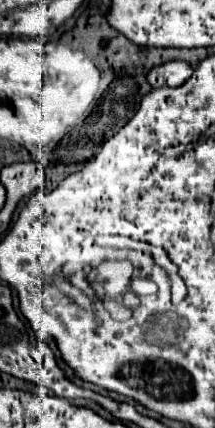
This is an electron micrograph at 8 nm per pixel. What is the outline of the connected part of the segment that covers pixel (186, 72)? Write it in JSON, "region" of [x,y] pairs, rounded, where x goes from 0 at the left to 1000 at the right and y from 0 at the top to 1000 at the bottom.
{"region":[[[786,143],[740,157],[712,157],[684,175],[702,203],[833,203],[898,175],[907,157],[870,143]]]}

